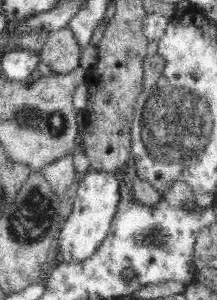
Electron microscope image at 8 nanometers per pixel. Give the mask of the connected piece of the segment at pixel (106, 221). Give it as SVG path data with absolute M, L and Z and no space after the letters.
M87 171L79 177L76 198L71 215L67 217L63 229L60 229L58 244L63 248L62 260L77 259L78 261L91 257L91 252L107 237L115 215L122 201L121 181L117 179L117 171L96 172Z

